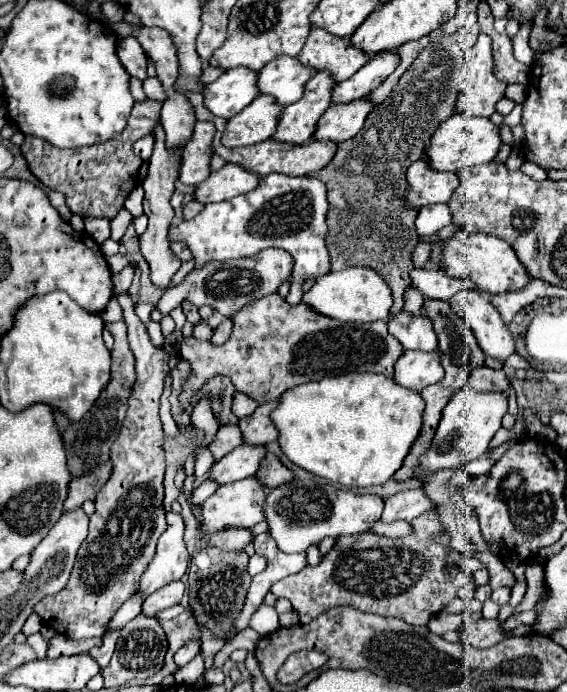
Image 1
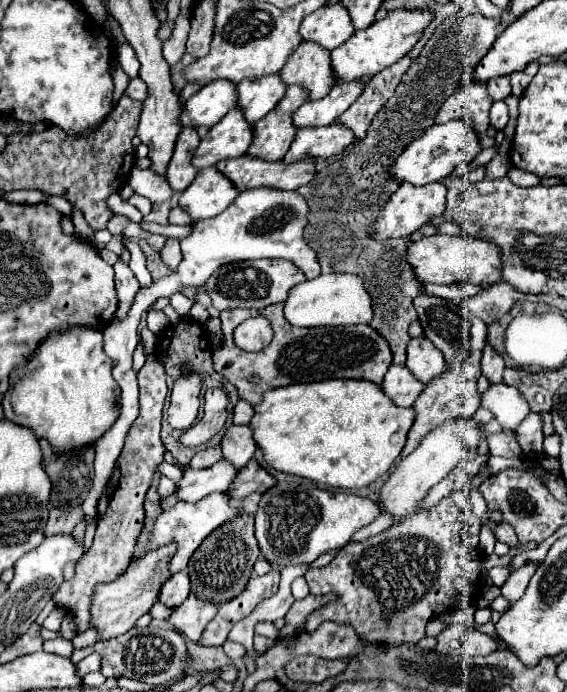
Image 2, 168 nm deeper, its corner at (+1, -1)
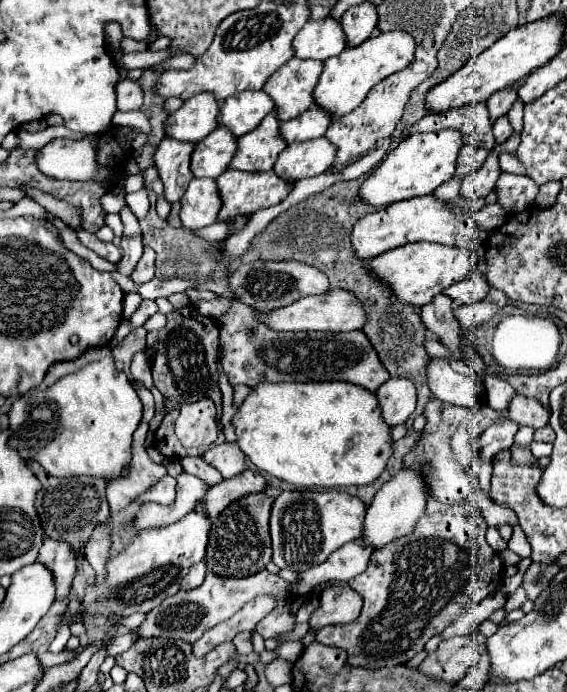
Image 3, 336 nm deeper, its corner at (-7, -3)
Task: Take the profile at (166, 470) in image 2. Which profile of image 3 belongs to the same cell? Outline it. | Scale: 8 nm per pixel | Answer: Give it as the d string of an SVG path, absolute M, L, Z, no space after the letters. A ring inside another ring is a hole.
M141 423L133 435L133 463L129 475L115 479L107 485L107 501L111 503L111 513L125 509L137 495L145 493L161 477L167 475L167 469L163 465L153 463L143 447L147 431L149 423Z

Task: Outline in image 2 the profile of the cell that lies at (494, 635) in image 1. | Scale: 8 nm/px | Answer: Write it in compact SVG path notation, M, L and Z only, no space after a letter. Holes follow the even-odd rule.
M449 625L437 637L437 653L445 655L489 655L497 649L497 641L475 627Z

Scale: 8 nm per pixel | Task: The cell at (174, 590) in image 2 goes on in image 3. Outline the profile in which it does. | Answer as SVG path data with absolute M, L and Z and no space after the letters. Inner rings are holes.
M195 563L195 567L189 569L189 573L185 575L183 583L181 583L181 589L193 589L193 587L199 587L205 579L205 563Z

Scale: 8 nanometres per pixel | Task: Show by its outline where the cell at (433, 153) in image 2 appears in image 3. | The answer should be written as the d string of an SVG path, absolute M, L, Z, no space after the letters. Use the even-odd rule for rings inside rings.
M447 129L439 133L419 133L403 139L377 167L375 171L361 183L359 199L373 207L391 205L395 201L413 199L419 195L433 193L439 185L449 181L455 173L455 159L459 149L463 147L461 133Z

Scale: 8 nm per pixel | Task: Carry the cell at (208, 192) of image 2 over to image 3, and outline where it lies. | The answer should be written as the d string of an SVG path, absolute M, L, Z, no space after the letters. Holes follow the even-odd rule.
M193 179L181 197L181 225L191 231L203 229L217 221L219 209L221 197L217 193L215 179Z

